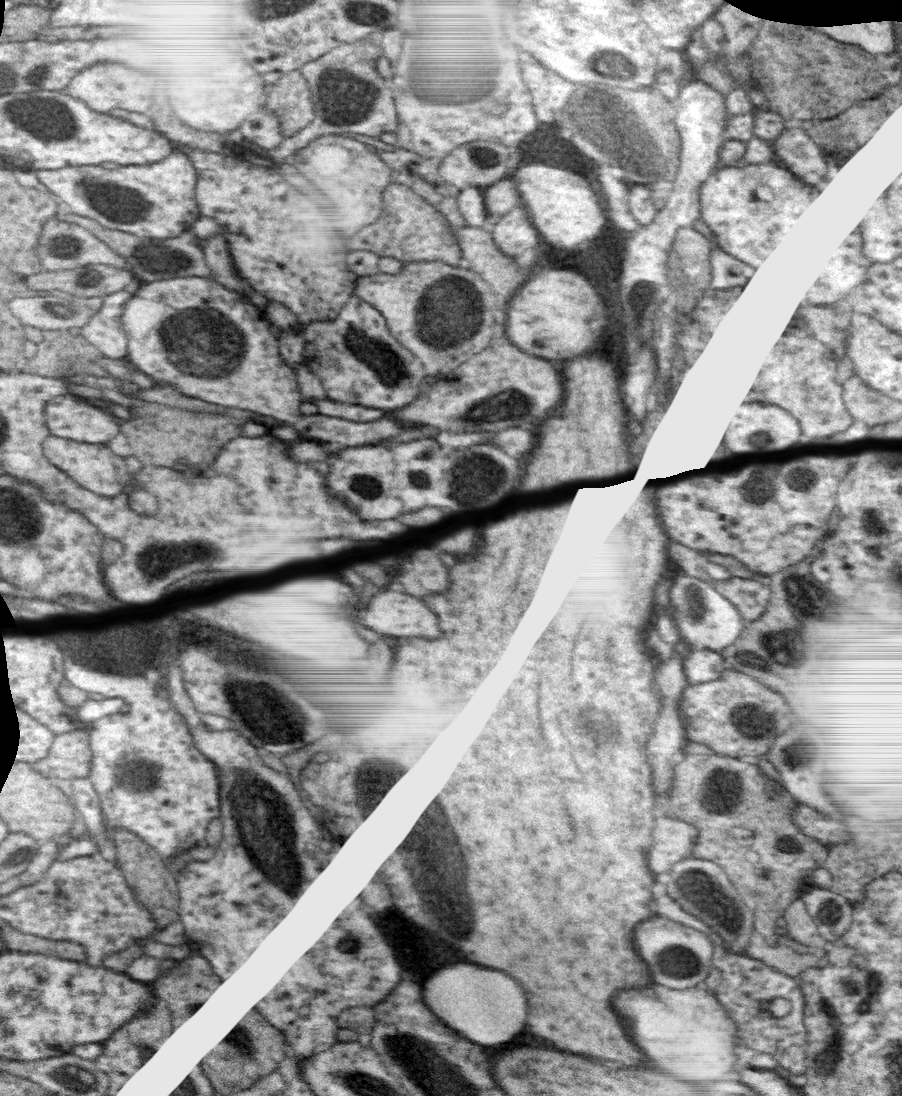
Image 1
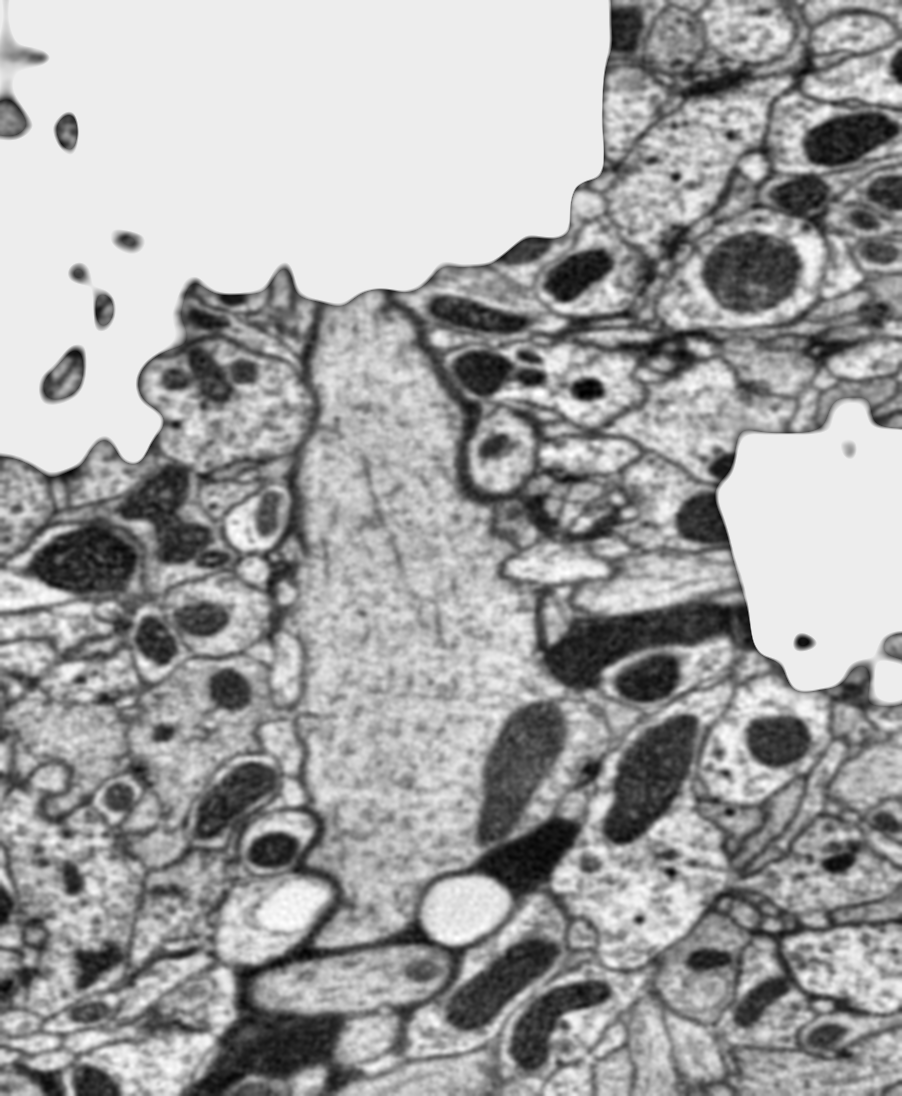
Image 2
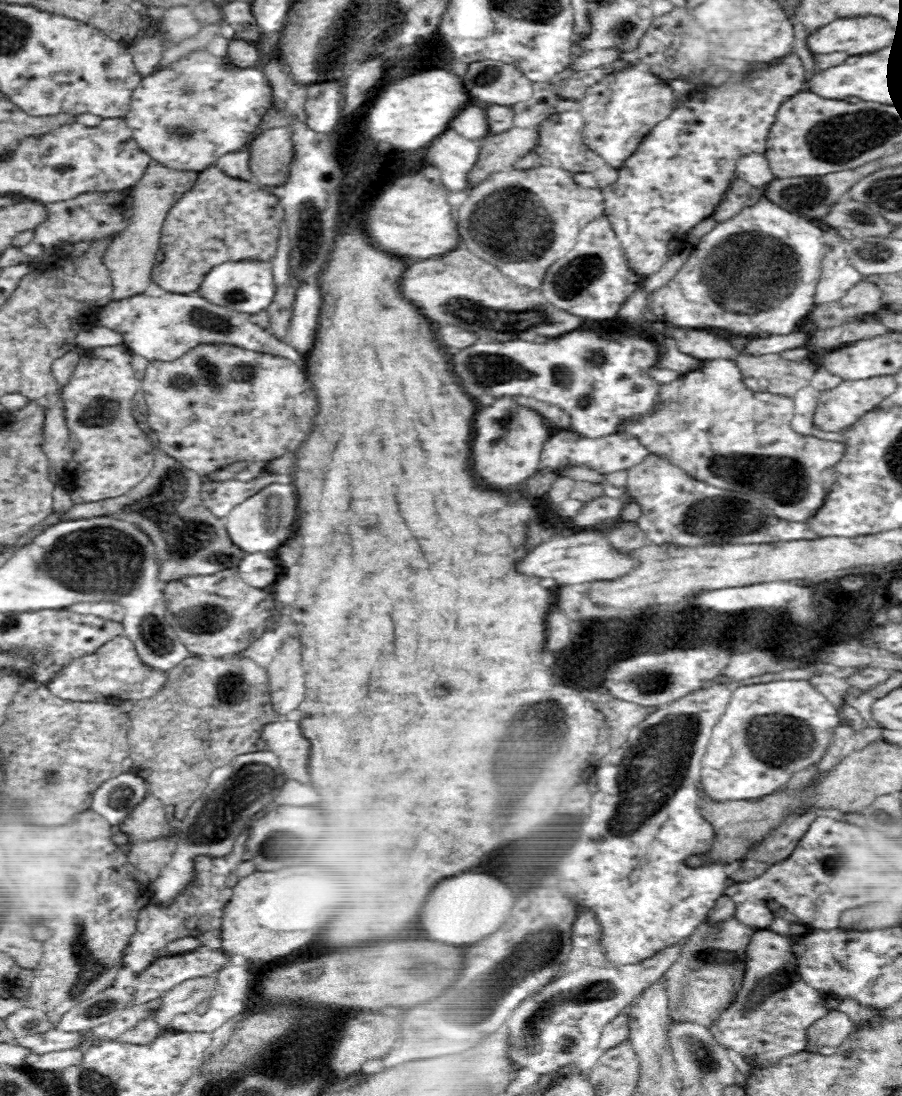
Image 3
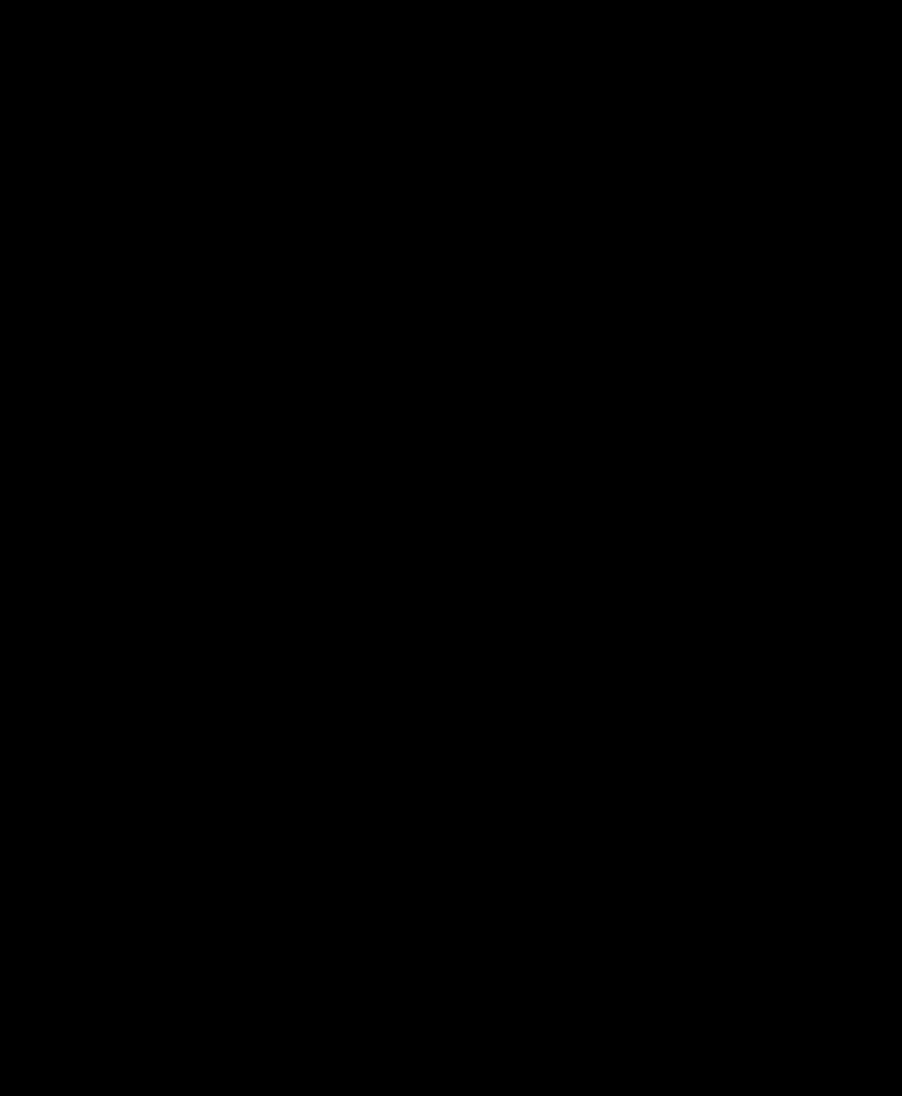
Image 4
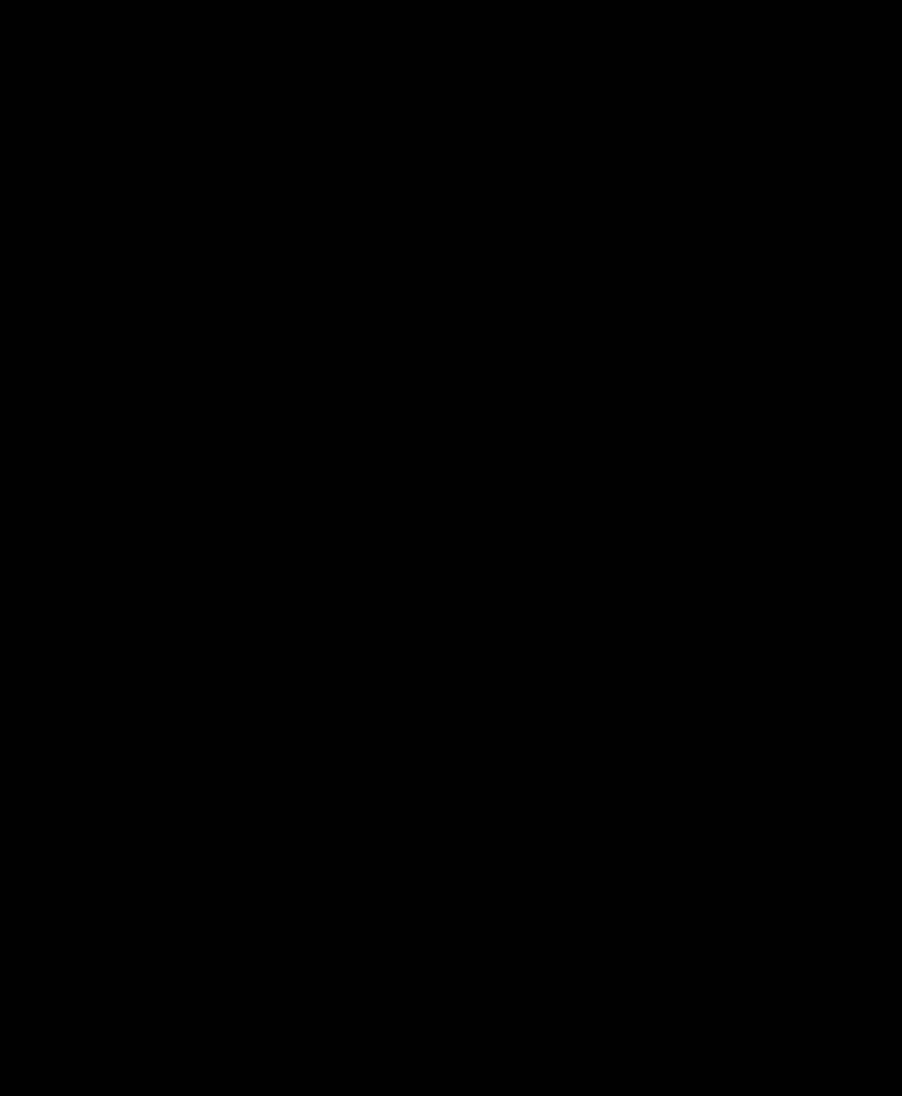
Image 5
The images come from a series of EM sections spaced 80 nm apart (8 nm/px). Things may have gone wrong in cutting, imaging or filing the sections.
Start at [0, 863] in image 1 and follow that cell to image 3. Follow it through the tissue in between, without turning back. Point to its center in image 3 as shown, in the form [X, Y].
[886, 815]

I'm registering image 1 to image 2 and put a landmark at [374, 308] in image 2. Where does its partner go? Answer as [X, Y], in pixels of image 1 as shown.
[570, 406]

